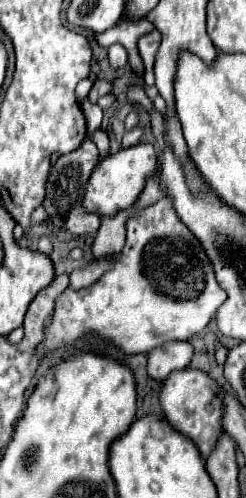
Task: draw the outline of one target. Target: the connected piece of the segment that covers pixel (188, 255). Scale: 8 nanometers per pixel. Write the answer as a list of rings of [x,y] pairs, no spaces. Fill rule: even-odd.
[[[160,198],[158,202],[144,208],[140,216],[128,220],[126,228],[126,244],[112,272],[104,274],[96,284],[88,288],[66,288],[58,296],[46,338],[38,348],[40,354],[70,346],[86,332],[98,332],[100,336],[112,340],[124,354],[148,354],[156,346],[164,346],[176,340],[190,340],[194,334],[200,334],[210,324],[216,310],[224,304],[226,292],[216,282],[212,262],[208,260],[204,248],[198,244],[196,236],[176,216],[170,198]]]

